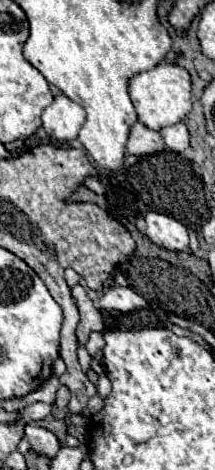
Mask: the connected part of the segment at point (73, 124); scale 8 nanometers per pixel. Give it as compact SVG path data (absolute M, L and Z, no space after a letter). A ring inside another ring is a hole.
M64 94L56 96L54 102L42 114L44 130L48 132L50 138L56 138L60 142L74 140L84 120L86 120L84 108Z

